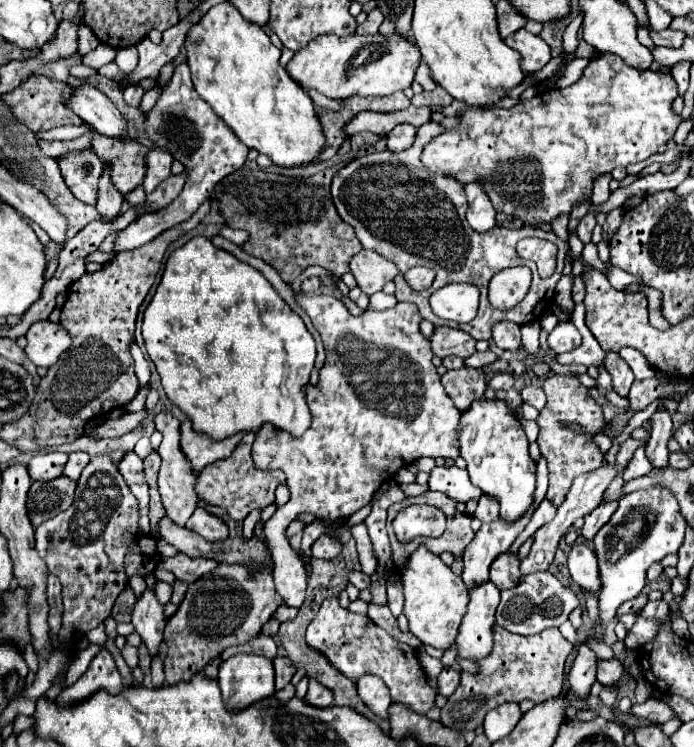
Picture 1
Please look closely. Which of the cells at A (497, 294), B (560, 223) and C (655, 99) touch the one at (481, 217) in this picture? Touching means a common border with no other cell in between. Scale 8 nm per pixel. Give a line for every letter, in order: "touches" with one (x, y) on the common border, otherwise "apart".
A: apart
B: apart
C: touches (484, 193)

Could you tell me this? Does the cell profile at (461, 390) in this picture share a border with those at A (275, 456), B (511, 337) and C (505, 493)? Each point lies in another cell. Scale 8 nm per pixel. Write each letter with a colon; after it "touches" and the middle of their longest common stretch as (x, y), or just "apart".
A: touches (448, 396)
B: apart
C: touches (472, 403)

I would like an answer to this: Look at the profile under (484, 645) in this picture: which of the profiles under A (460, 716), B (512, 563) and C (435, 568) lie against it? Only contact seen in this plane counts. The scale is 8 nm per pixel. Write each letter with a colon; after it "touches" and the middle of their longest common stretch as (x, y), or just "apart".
A: touches (492, 647)
B: touches (494, 585)
C: touches (463, 618)

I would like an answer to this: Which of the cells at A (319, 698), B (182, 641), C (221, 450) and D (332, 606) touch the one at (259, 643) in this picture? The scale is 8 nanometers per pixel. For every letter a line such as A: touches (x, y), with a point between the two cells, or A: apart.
A: apart
B: touches (240, 645)
C: apart
D: apart

